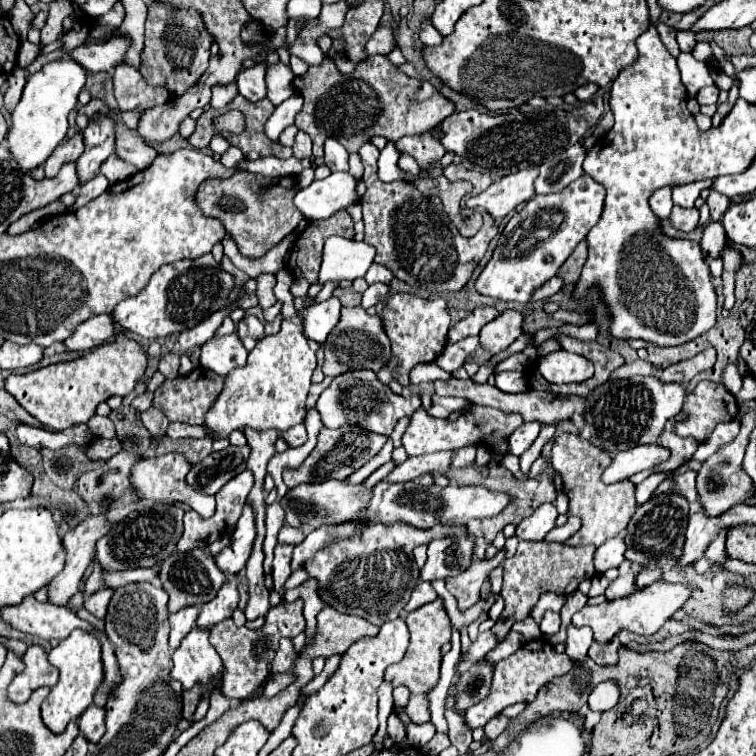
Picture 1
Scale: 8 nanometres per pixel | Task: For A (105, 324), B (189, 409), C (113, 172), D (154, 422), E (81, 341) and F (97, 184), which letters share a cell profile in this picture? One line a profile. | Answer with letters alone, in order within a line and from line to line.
A E
B
C
D
F

